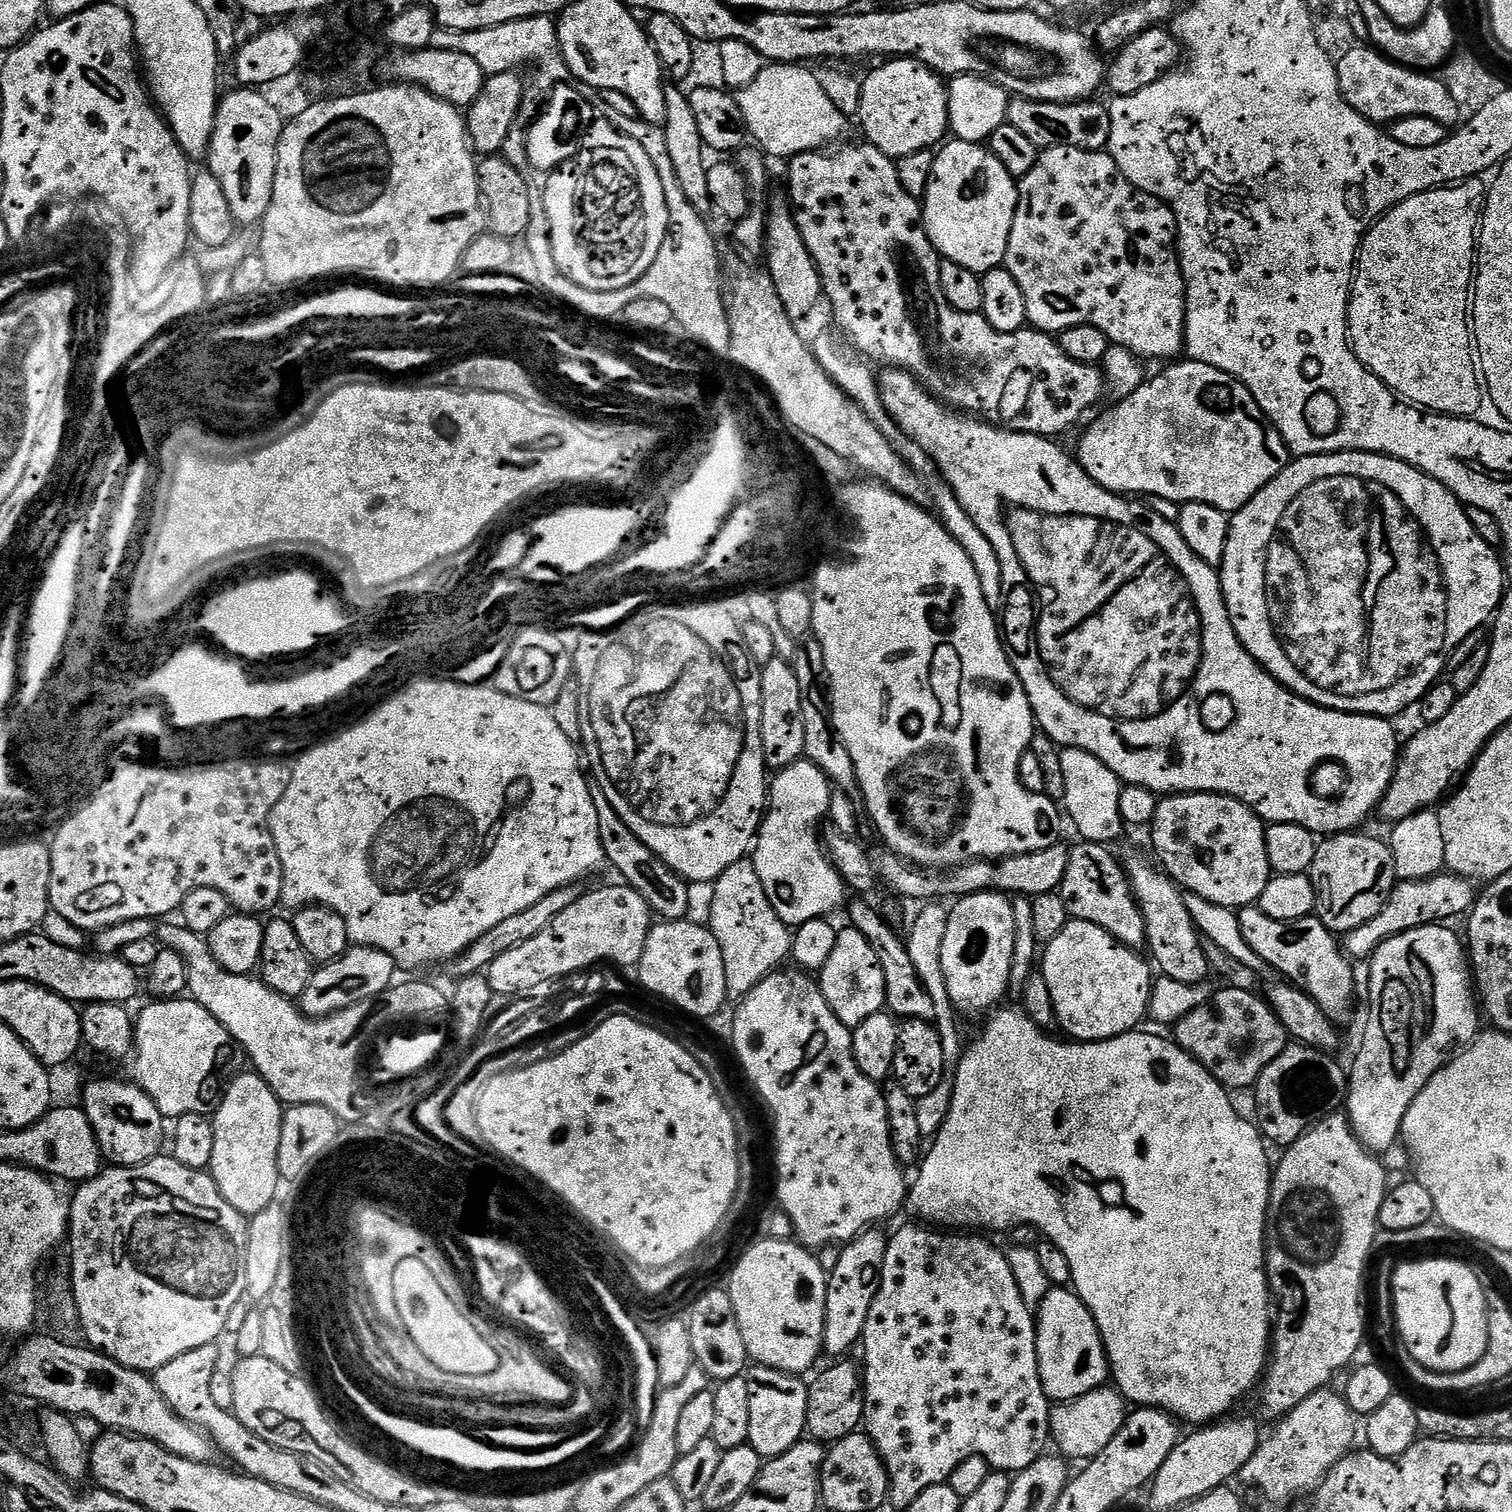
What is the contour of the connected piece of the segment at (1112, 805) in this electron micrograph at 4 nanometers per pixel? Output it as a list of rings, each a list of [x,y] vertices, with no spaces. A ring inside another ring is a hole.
[[[1064,748],[1060,751],[1064,786],[1063,807],[1080,832],[1080,838],[1087,843],[1111,845],[1124,830],[1124,823],[1118,810],[1118,798],[1122,782],[1100,759],[1094,758],[1081,748]]]

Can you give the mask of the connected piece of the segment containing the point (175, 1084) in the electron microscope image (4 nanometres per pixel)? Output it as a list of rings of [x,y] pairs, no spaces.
[[[160,998],[156,1004],[148,1004],[135,1017],[136,1046],[131,1057],[131,1079],[158,1106],[165,1118],[175,1118],[182,1114],[202,1114],[212,1116],[222,1106],[224,1091],[241,1071],[242,1049],[236,1043],[226,1026],[210,1014],[197,1000],[191,998]]]

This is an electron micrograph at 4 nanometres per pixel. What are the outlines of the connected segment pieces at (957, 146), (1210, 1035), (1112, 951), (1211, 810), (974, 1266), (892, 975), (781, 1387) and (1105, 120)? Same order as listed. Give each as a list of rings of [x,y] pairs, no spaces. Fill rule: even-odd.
[[[952,138],[936,152],[934,170],[922,197],[922,219],[928,240],[943,259],[958,262],[958,266],[966,266],[966,270],[977,274],[1001,267],[1006,246],[1010,242],[1010,226],[1014,226],[1017,206],[1017,177],[1011,176],[1006,166],[1002,166],[1002,162],[998,162],[998,158],[984,144],[971,144]]]
[[[1226,986],[1219,992],[1213,991],[1212,997],[1198,1010],[1190,1010],[1186,1018],[1182,1018],[1174,1026],[1174,1039],[1176,1045],[1182,1050],[1186,1050],[1202,1065],[1218,1083],[1223,1084],[1229,1090],[1235,1088],[1251,1089],[1259,1080],[1262,1070],[1282,1054],[1282,1050],[1289,1043],[1290,1037],[1286,1029],[1282,1026],[1280,1019],[1274,1014],[1271,1004],[1267,999],[1255,996],[1255,991],[1238,989],[1235,986]]]
[[[1069,919],[1068,925],[1058,934],[1058,938],[1047,941],[1042,952],[1042,971],[1046,978],[1046,987],[1050,990],[1050,998],[1054,1001],[1056,1023],[1076,1042],[1109,1040],[1127,1032],[1139,1029],[1148,1016],[1148,1003],[1152,993],[1154,968],[1147,959],[1140,957],[1139,951],[1119,944],[1102,926],[1094,926],[1094,922]]]
[[[1210,792],[1168,794],[1156,805],[1150,825],[1152,848],[1159,867],[1184,892],[1193,892],[1220,907],[1239,910],[1255,905],[1262,890],[1266,890],[1270,869],[1266,858],[1266,824],[1252,809],[1232,796],[1217,796]]]
[[[919,1223],[908,1224],[905,1228],[900,1228],[895,1233],[891,1233],[888,1241],[888,1249],[886,1250],[886,1262],[882,1262],[882,1274],[880,1275],[880,1285],[878,1286],[878,1294],[874,1298],[874,1306],[870,1306],[870,1318],[866,1318],[866,1326],[862,1337],[862,1349],[864,1348],[864,1360],[862,1359],[862,1375],[864,1377],[864,1422],[863,1427],[866,1429],[869,1438],[874,1442],[874,1446],[878,1450],[878,1454],[882,1458],[882,1462],[888,1471],[888,1498],[891,1507],[907,1510],[910,1502],[914,1502],[914,1498],[918,1498],[918,1494],[922,1494],[922,1490],[930,1490],[930,1486],[938,1486],[939,1484],[947,1484],[950,1474],[962,1462],[966,1462],[966,1458],[974,1458],[981,1456],[986,1458],[986,1462],[994,1470],[1015,1474],[1026,1470],[1026,1466],[1030,1466],[1041,1456],[1045,1455],[1047,1446],[1050,1444],[1050,1401],[1048,1396],[1042,1390],[1042,1378],[1038,1370],[1038,1350],[1036,1349],[1036,1321],[1034,1319],[1033,1309],[1026,1306],[1026,1302],[1022,1302],[1022,1294],[1018,1294],[1018,1282],[1014,1282],[1014,1273],[1010,1270],[1010,1262],[1007,1255],[1003,1251],[999,1252],[994,1245],[982,1237],[976,1236],[980,1234],[953,1234],[948,1230],[937,1230],[932,1226],[921,1226]]]
[[[860,898],[852,905],[849,903],[848,916],[851,927],[857,928],[876,947],[878,962],[882,966],[882,974],[886,978],[886,998],[884,1003],[887,1011],[897,1018],[904,1020],[930,1020],[942,1037],[947,1037],[950,1030],[945,1024],[935,1021],[937,1014],[934,1011],[934,1002],[930,994],[926,994],[926,986],[918,978],[918,970],[914,970],[914,962],[910,962],[907,943],[884,921],[884,916],[868,901],[868,898]]]
[[[761,1364],[749,1367],[746,1375],[750,1386],[750,1434],[747,1443],[761,1458],[786,1454],[786,1450],[806,1436],[808,1384],[800,1381],[803,1379],[799,1375]]]
[[[1016,98],[1009,103],[1007,123],[1026,134],[1026,138],[1030,138],[1030,142],[1034,142],[1034,146],[1041,150],[1066,146],[1087,152],[1103,152],[1110,138],[1110,114],[1108,104],[1099,104],[1098,101],[1089,98],[1076,100],[1073,104],[1059,104]]]

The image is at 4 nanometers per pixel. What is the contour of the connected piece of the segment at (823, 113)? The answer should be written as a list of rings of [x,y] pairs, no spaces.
[[[802,64],[765,65],[749,85],[735,93],[748,133],[767,157],[791,158],[798,153],[821,151],[846,138],[849,117],[827,96],[815,71],[806,68]]]

